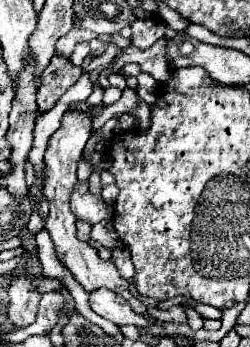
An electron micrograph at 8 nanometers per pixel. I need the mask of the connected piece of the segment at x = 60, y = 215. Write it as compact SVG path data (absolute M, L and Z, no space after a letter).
M88 101L70 103L66 113L64 113L64 117L62 117L60 129L48 141L48 149L46 149L46 175L48 175L48 179L46 179L46 185L44 185L44 195L50 201L50 215L48 215L48 219L44 223L46 223L46 229L48 229L48 233L50 233L50 237L52 237L54 245L56 245L56 255L58 255L60 263L64 267L68 267L72 277L86 291L92 292L102 287L110 289L110 291L122 295L128 301L134 313L140 313L140 315L152 319L148 315L146 305L130 293L130 283L120 275L116 265L112 261L102 261L94 247L90 247L88 243L84 243L84 241L80 241L76 237L76 227L74 227L76 217L70 211L70 193L72 193L72 187L76 183L76 165L78 165L78 159L82 157L84 145L86 145L86 141L92 135L90 113L92 113L92 105L88 105Z

